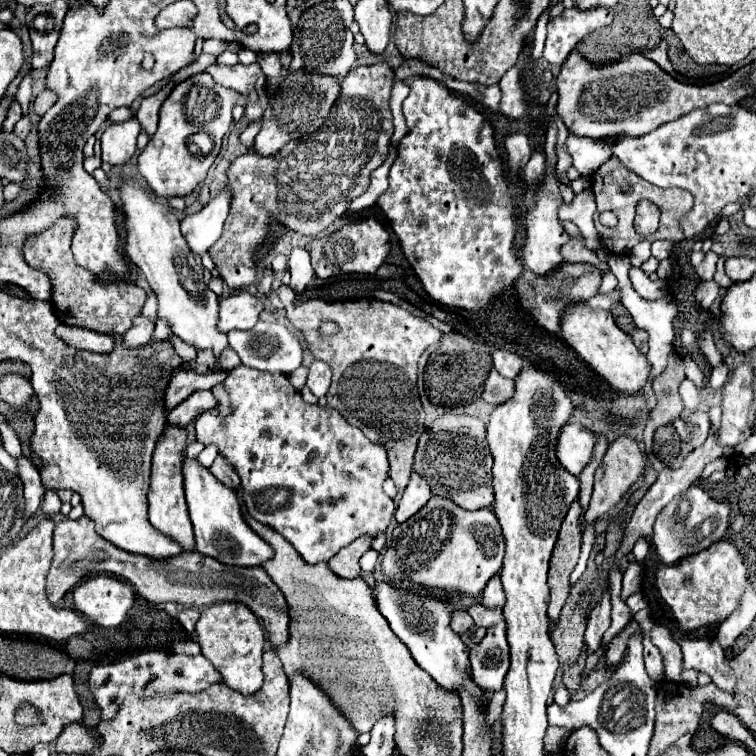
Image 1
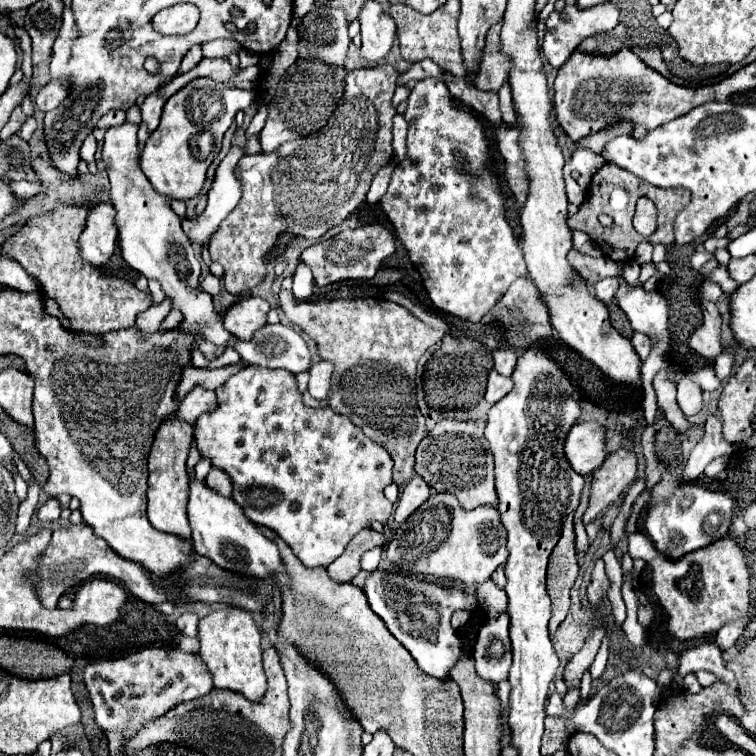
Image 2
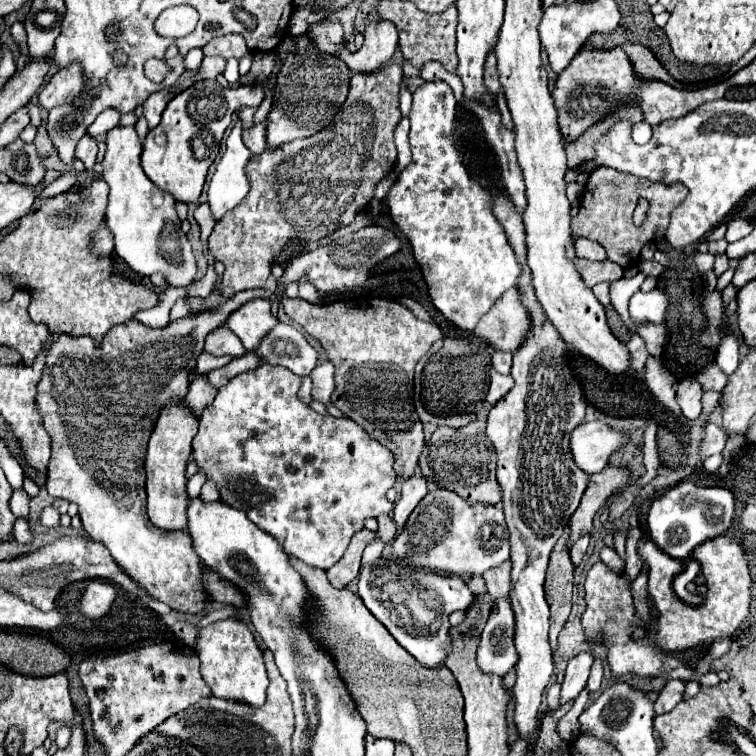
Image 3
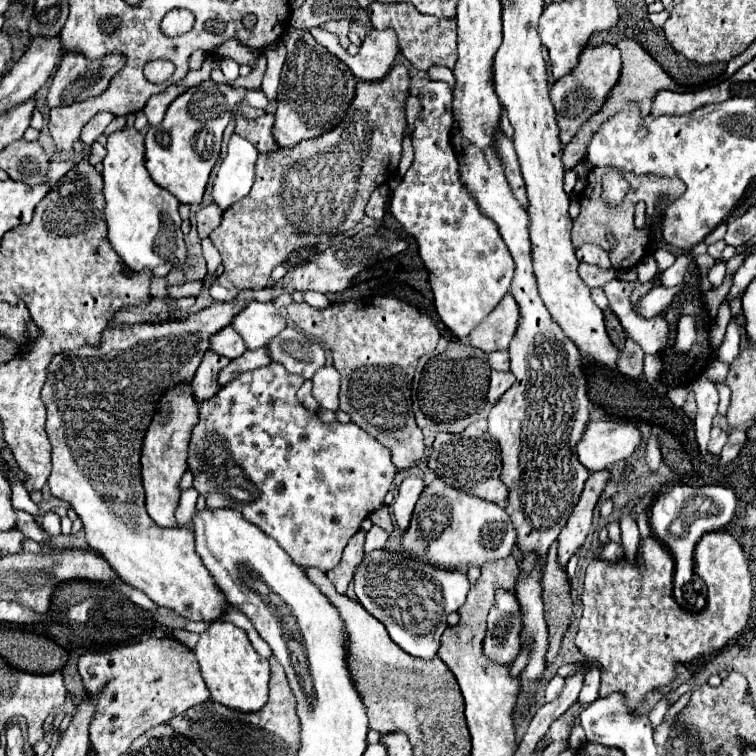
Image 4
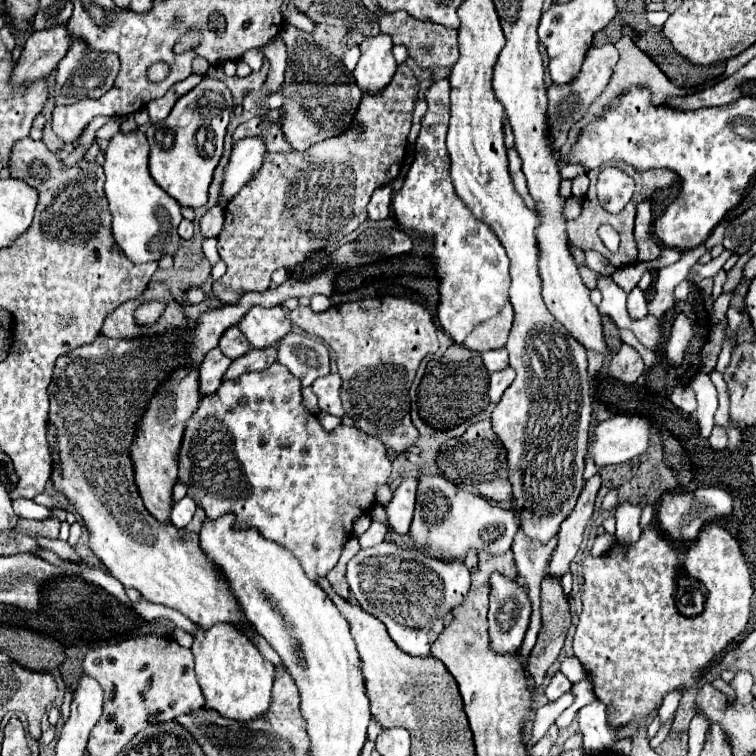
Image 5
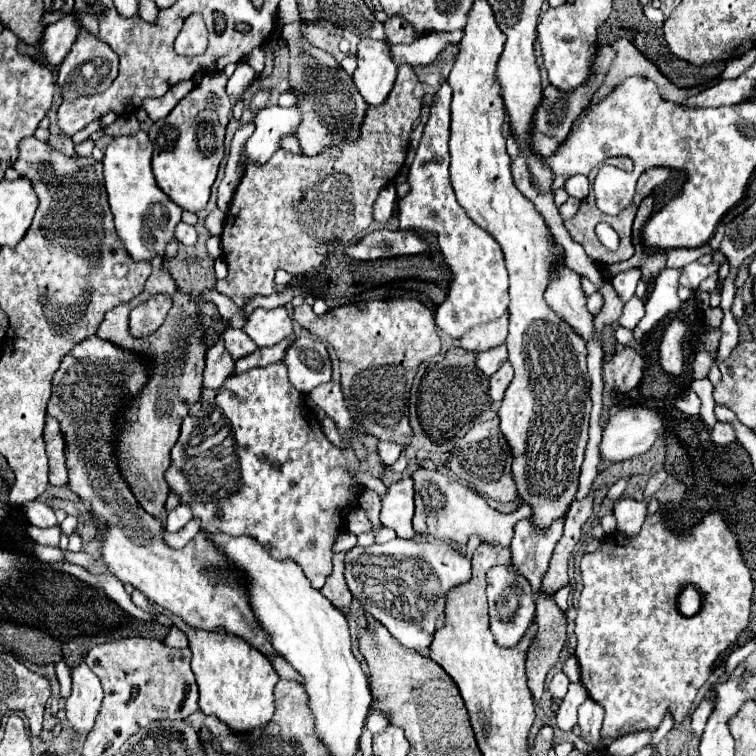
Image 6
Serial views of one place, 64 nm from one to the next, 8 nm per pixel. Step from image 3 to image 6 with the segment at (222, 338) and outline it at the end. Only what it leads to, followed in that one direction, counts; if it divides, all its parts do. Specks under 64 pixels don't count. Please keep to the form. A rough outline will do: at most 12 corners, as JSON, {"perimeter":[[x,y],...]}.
{"perimeter":[[224,330],[224,342],[234,360],[258,346],[244,330]]}

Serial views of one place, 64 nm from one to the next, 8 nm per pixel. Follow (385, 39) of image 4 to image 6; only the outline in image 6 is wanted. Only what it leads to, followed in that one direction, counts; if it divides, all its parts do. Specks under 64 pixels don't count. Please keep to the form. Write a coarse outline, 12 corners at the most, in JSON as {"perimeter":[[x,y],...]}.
{"perimeter":[[362,38],[352,76],[370,106],[384,104],[396,64],[382,40]]}

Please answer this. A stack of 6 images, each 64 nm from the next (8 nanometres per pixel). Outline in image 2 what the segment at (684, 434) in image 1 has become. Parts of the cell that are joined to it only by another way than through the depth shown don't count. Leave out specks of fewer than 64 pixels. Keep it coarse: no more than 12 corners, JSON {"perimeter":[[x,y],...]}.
{"perimeter":[[668,370],[652,380],[658,406],[668,422],[682,434],[692,424],[676,401],[676,384]]}

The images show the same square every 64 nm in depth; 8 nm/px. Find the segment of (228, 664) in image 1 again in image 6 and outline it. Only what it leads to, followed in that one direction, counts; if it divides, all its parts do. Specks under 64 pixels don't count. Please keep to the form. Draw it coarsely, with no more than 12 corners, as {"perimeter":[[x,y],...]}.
{"perimeter":[[184,632],[200,712],[264,728],[278,674],[234,634]]}

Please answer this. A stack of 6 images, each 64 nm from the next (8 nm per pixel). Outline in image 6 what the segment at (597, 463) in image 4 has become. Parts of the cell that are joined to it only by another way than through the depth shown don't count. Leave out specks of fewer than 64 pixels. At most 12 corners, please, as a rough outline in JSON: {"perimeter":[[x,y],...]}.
{"perimeter":[[650,406],[622,408],[604,428],[600,454],[624,462],[644,454],[664,428]]}

